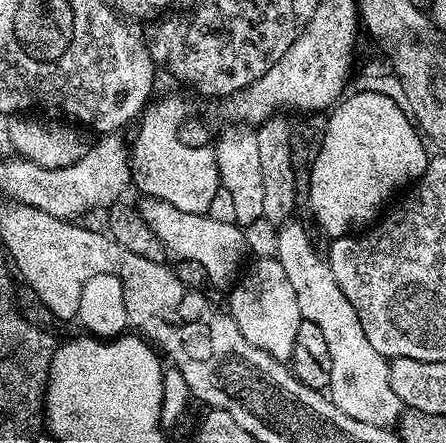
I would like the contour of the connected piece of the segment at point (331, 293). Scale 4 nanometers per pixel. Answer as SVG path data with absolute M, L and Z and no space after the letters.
M289 220L275 231L275 258L280 261L282 268L286 268L286 277L294 287L294 296L298 296L301 319L315 324L326 339L330 352L330 384L327 393L332 403L346 412L346 416L354 416L354 420L362 420L362 424L395 427L400 420L402 403L390 384L389 359L383 358L370 345L370 340L366 340L362 320L358 320L354 304L346 300L346 292L338 288L338 280L334 280L334 272L328 267L327 257L321 251L320 254L316 251L303 224L296 221Z

